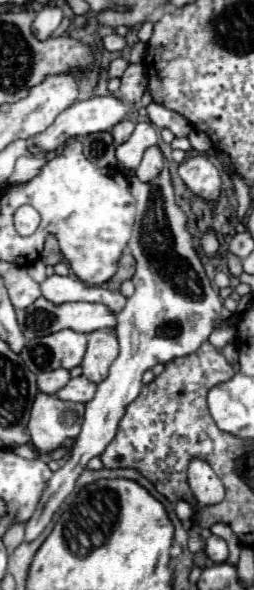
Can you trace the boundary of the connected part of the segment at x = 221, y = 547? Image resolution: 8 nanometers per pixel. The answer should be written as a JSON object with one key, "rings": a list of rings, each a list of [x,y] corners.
{"rings":[[[212,535],[208,541],[206,541],[206,555],[214,561],[214,563],[224,563],[228,559],[228,545],[224,539]]]}

